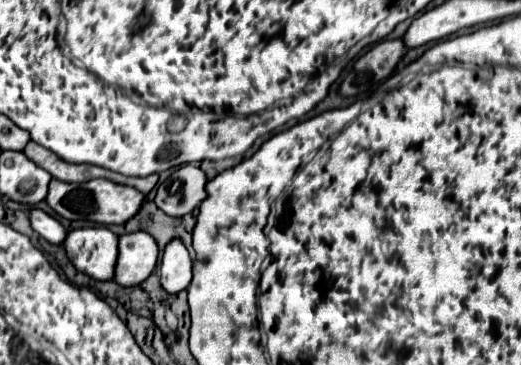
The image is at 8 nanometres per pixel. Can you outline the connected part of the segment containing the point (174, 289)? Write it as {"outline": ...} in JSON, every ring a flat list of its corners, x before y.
{"outline":[[173,238,165,246,159,274,161,274,161,286,169,294,177,294,189,286,189,282,191,282,191,258,189,258,189,252,179,238]]}

